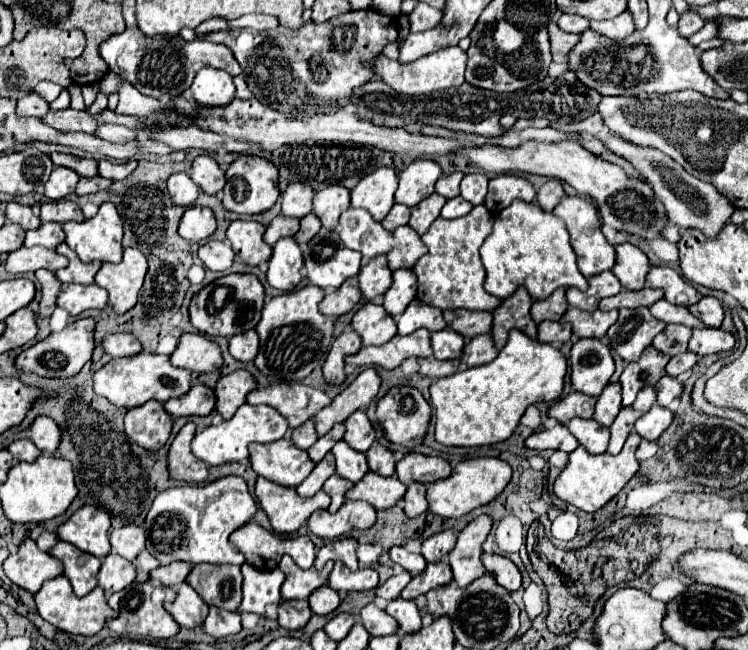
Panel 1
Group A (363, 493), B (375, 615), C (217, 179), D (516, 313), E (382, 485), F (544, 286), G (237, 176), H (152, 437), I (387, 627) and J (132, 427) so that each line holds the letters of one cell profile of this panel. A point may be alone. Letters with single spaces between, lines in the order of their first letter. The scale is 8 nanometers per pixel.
A E
B I
C
D
F
G
H J

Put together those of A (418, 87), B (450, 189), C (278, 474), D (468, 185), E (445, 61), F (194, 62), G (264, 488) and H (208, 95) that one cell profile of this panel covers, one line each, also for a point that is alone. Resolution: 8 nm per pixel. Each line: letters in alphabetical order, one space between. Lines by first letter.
A E
B
C
D
F
G
H

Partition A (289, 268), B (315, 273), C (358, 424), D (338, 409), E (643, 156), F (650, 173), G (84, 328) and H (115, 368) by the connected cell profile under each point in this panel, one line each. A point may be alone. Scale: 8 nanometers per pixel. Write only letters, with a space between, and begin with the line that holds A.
A
B
C
D
E F
G
H

